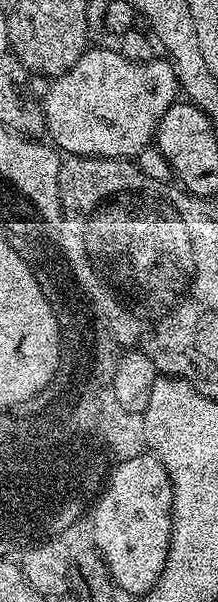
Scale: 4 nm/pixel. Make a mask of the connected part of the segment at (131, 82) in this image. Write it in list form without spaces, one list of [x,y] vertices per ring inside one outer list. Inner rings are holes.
[[[91,47],[81,55],[81,59],[77,59],[69,72],[52,80],[51,90],[42,102],[45,133],[55,140],[57,148],[64,149],[64,154],[73,157],[135,159],[142,149],[152,144],[165,111],[169,111],[169,107],[175,104],[179,92],[179,79],[175,76],[175,66],[170,60],[130,61],[122,57],[118,48]]]

